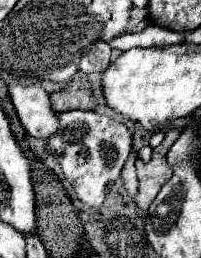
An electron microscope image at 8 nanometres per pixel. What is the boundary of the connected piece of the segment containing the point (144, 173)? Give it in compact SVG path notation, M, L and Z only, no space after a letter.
M182 129L166 131L164 141L152 151L152 159L148 163L142 163L140 159L136 161L138 181L140 181L140 191L134 199L136 207L148 209L150 203L154 201L158 189L162 189L162 185L170 179L170 165L166 161L166 153L170 151L172 143L180 137L180 133L182 133Z

